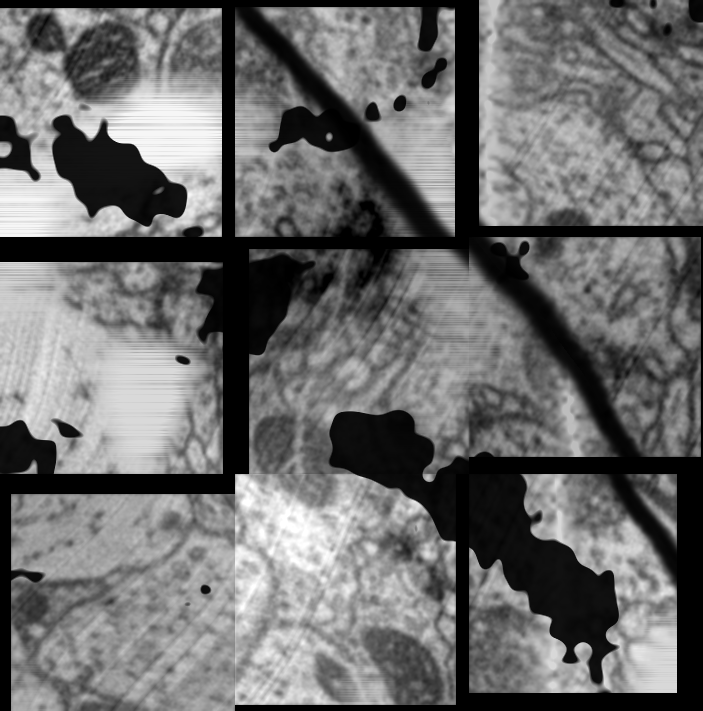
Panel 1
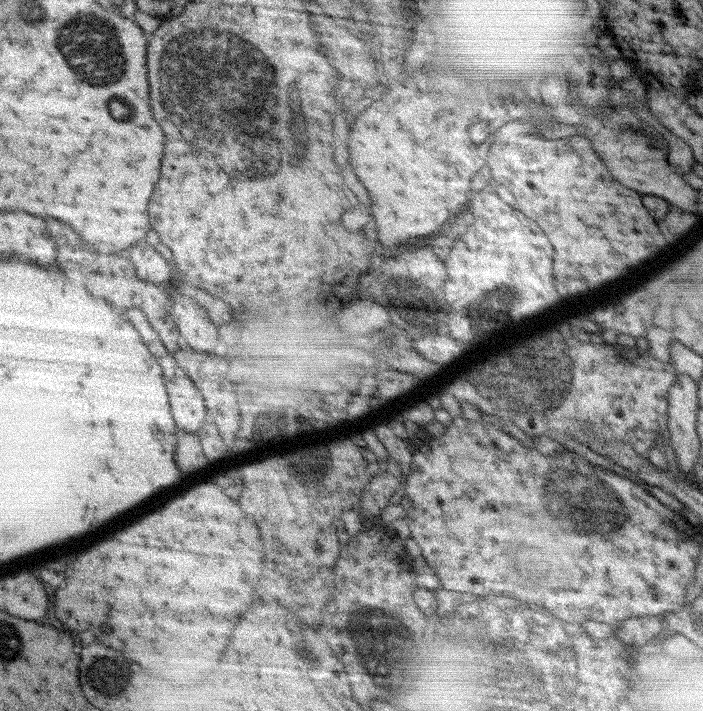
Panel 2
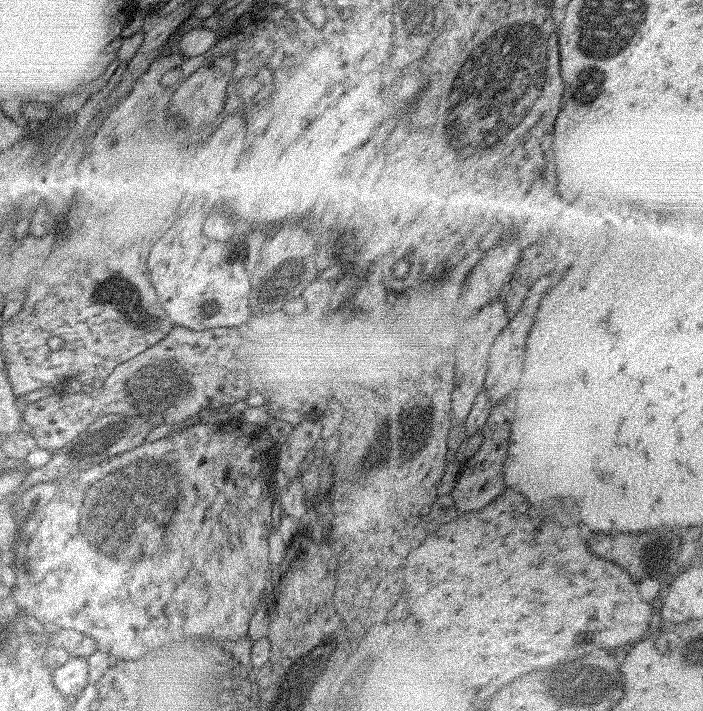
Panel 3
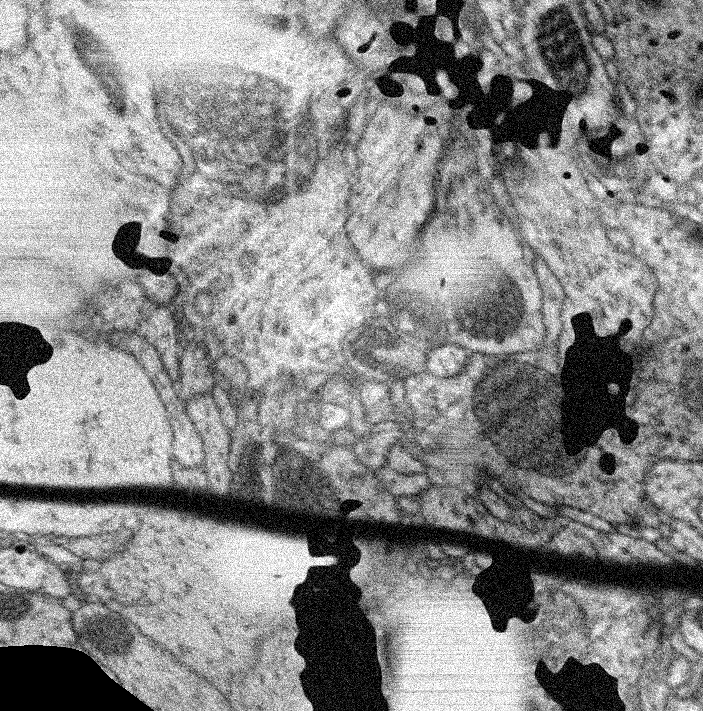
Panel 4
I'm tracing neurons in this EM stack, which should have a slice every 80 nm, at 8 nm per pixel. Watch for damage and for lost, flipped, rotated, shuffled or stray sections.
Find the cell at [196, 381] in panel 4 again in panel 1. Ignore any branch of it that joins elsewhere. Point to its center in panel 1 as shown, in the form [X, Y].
[191, 326]

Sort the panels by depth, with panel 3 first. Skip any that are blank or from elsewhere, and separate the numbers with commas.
3, 1, 2, 4

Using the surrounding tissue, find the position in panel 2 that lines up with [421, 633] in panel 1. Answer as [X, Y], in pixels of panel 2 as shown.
[395, 604]

